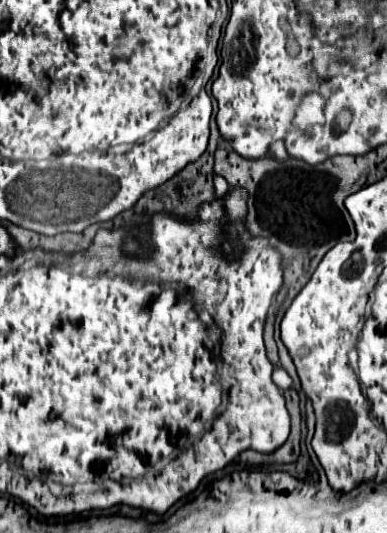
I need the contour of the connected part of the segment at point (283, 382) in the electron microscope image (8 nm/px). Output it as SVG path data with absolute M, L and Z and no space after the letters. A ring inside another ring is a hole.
M282 367L275 368L272 378L275 384L281 388L281 390L289 389L292 387L292 378Z

